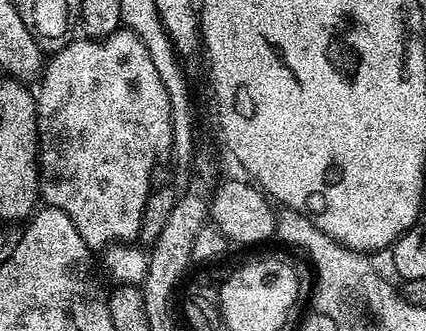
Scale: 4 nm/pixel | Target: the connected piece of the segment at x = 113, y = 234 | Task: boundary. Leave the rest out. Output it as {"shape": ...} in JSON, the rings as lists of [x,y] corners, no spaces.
{"shape":[[[118,28],[114,34],[106,38],[78,37],[79,40],[71,40],[62,50],[56,51],[44,63],[44,71],[39,78],[35,97],[37,100],[37,141],[39,143],[39,161],[37,163],[37,175],[39,176],[39,198],[46,206],[54,206],[67,216],[71,216],[71,222],[75,228],[79,228],[79,236],[94,251],[101,252],[113,243],[132,243],[140,232],[140,221],[143,220],[144,205],[147,204],[151,187],[154,185],[153,169],[157,161],[164,154],[168,155],[173,149],[173,125],[171,124],[171,100],[167,96],[167,88],[163,88],[163,80],[159,72],[155,72],[155,64],[151,64],[151,56],[145,45],[137,39],[136,34],[128,28]]]}

